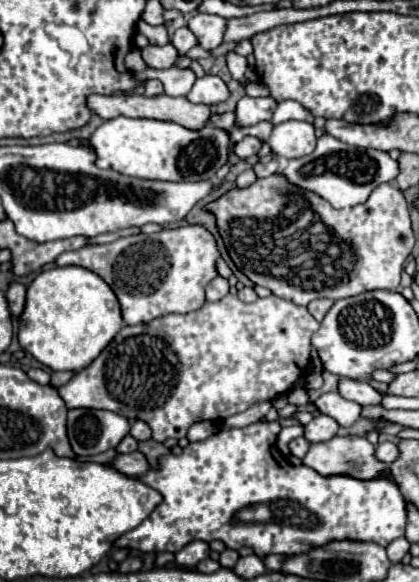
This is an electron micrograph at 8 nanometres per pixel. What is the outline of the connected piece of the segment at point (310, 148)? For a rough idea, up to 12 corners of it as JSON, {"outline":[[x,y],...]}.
{"outline":[[298,120],[276,124],[268,144],[276,156],[308,156],[314,126]]}

